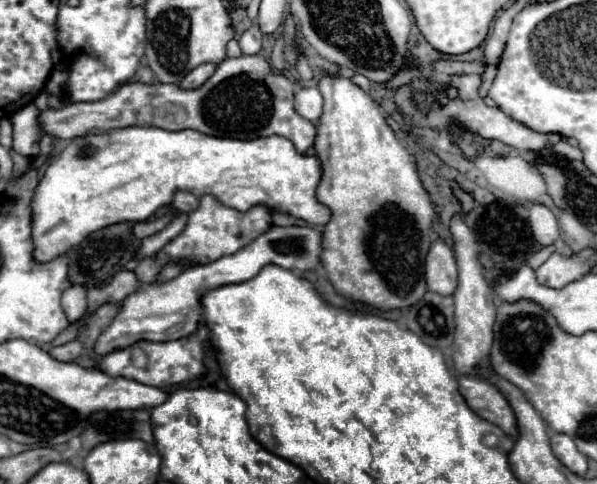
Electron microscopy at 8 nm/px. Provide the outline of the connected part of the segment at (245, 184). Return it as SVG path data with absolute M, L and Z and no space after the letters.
M131 125L131 127L123 127L123 129L111 129L111 131L89 131L85 137L75 137L57 157L51 157L49 161L49 167L45 169L45 175L41 177L39 185L35 187L35 193L33 193L33 199L31 199L31 239L35 241L35 249L33 249L33 259L37 263L47 263L47 261L53 261L61 255L65 255L69 249L77 247L87 235L107 227L107 225L113 225L113 223L123 223L123 221L131 221L131 223L139 223L139 221L149 221L155 211L161 207L161 205L169 205L173 201L173 195L177 191L189 191L197 197L205 195L205 193L213 193L223 205L229 205L237 211L247 211L249 207L257 205L257 203L263 203L267 205L271 211L285 211L293 217L299 217L303 221L307 221L309 225L325 225L325 221L329 221L329 209L325 209L325 205L317 205L317 199L315 199L315 189L317 189L317 181L321 179L321 167L317 165L317 157L303 157L301 153L297 153L295 145L285 139L285 137L279 137L279 135L271 135L271 137L259 137L259 139L253 139L253 141L239 141L239 139L219 139L219 137L209 137L205 133L197 133L197 131L191 131L191 129L185 129L185 131L177 131L177 133L169 133L165 129L159 129L159 127L149 127L149 125Z

